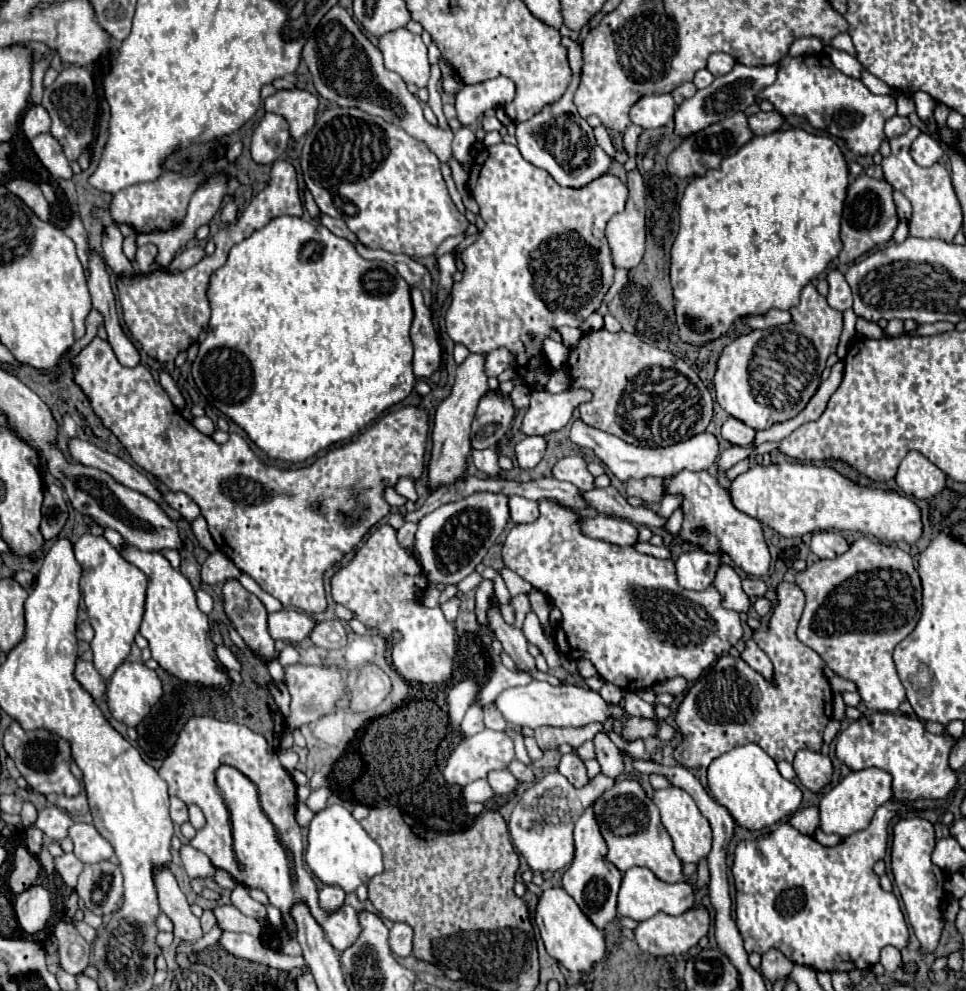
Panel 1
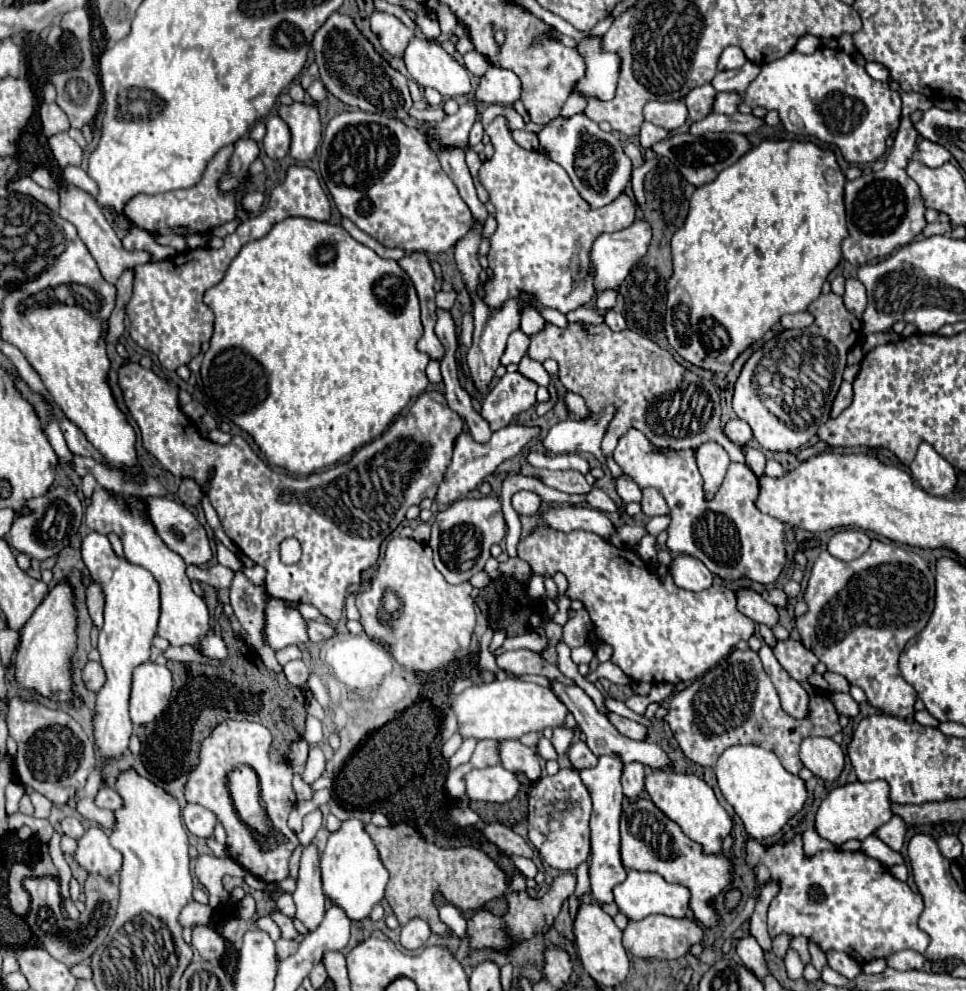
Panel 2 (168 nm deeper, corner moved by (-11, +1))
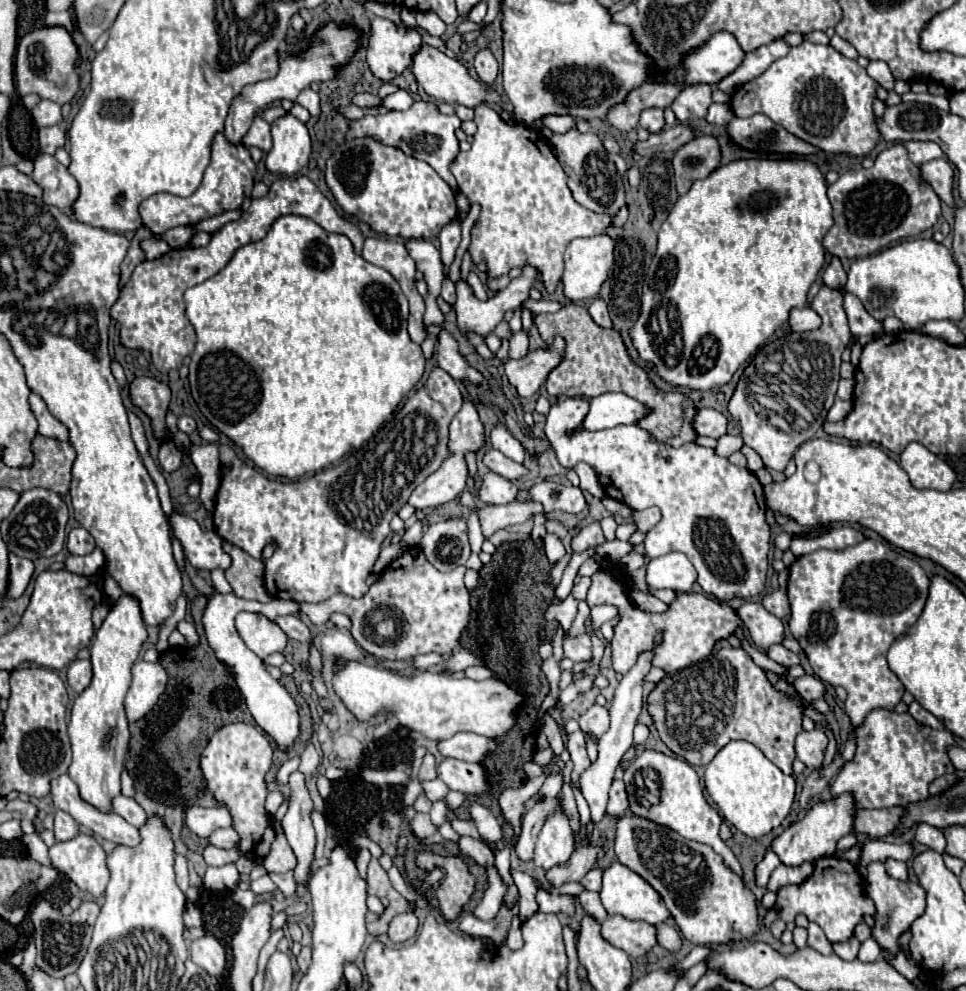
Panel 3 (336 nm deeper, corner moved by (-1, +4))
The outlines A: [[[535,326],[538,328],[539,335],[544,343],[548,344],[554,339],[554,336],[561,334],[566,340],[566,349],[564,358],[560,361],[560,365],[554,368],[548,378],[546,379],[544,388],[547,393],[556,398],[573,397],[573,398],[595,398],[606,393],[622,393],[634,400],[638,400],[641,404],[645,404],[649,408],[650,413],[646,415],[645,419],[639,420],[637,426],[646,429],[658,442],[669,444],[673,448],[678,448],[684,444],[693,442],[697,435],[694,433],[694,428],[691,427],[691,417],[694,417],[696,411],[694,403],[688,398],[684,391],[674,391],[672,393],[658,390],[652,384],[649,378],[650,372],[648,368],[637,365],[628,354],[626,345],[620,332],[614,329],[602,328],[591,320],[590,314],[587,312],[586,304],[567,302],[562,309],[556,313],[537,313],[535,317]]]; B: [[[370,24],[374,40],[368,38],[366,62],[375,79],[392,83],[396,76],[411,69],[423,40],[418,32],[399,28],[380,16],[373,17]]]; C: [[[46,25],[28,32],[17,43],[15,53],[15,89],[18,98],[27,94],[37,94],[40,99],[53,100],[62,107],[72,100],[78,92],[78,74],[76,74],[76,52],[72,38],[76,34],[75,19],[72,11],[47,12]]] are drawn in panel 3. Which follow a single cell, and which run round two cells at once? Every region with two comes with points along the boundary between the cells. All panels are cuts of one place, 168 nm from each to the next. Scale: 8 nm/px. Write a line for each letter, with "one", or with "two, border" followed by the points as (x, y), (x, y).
A: one
B: one
C: two, border (45, 26), (59, 25), (73, 34)

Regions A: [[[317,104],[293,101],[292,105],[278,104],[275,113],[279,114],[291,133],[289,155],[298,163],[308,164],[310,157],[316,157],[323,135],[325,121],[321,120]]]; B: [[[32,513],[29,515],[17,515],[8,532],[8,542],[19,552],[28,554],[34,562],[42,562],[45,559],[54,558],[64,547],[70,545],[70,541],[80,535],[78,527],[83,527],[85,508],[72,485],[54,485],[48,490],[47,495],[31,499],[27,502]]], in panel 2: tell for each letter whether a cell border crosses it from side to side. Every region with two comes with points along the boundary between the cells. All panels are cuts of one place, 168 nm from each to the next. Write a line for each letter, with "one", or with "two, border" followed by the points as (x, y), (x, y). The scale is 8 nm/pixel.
A: one
B: one

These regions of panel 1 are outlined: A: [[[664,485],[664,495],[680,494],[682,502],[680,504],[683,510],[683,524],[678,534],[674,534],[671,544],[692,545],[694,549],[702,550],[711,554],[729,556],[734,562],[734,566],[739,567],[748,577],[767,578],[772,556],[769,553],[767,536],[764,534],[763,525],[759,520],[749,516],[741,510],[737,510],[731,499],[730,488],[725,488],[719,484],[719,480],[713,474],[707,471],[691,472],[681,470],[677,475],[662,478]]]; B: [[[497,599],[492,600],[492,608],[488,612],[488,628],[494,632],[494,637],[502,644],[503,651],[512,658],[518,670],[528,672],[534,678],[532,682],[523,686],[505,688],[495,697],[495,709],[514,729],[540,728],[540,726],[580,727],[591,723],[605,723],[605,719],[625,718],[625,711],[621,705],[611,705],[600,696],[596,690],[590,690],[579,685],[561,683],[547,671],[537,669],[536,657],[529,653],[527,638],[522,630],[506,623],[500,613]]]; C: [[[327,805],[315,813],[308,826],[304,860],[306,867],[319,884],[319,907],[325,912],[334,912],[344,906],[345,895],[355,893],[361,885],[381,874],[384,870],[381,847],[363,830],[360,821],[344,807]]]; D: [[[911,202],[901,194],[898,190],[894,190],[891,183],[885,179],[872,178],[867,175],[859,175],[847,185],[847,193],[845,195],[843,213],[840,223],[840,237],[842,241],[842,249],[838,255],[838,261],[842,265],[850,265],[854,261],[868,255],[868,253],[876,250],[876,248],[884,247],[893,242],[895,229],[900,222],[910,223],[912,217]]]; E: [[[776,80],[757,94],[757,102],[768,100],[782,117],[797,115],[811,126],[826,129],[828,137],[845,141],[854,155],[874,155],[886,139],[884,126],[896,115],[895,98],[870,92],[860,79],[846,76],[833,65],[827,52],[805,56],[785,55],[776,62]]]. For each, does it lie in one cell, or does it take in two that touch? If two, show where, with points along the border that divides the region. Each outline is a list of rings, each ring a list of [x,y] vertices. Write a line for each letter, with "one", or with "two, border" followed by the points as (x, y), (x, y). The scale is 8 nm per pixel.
A: one
B: two, border (534, 679), (546, 681), (553, 685), (562, 683)
C: two, border (319, 886), (322, 884), (337, 885), (345, 894)
D: two, border (894, 190), (892, 192), (892, 201), (900, 221)
E: one

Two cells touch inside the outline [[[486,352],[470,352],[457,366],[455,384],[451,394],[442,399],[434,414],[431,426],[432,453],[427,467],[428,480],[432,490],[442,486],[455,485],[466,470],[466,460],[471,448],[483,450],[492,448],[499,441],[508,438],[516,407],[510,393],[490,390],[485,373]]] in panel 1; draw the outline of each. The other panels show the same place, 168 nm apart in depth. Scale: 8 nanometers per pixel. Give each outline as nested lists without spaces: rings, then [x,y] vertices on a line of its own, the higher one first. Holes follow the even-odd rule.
[[[470,352],[461,364],[457,366],[455,384],[451,394],[442,399],[434,414],[431,426],[432,453],[430,465],[427,467],[428,480],[432,490],[442,486],[455,485],[462,479],[466,470],[466,460],[471,450],[471,427],[477,410],[477,405],[490,389],[485,373],[486,352],[482,354]]]
[[[489,389],[477,405],[471,427],[471,447],[483,450],[507,440],[515,412],[510,393]]]

